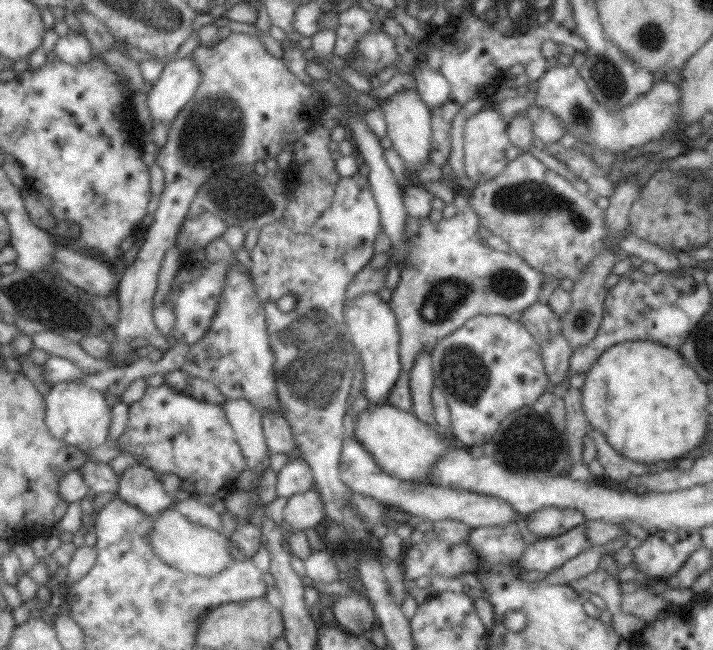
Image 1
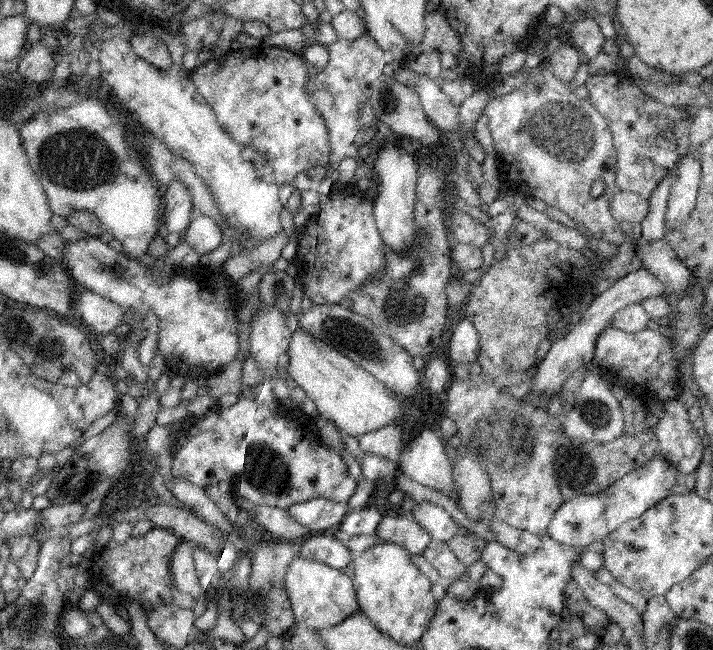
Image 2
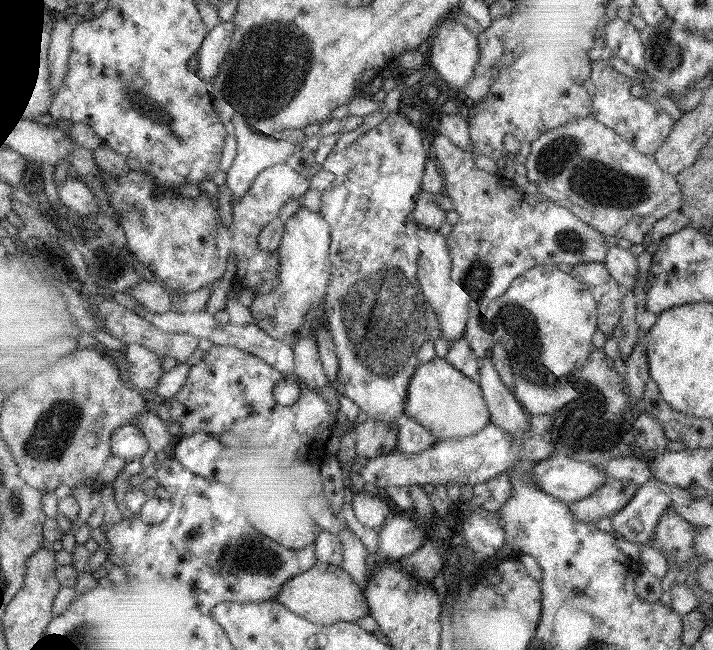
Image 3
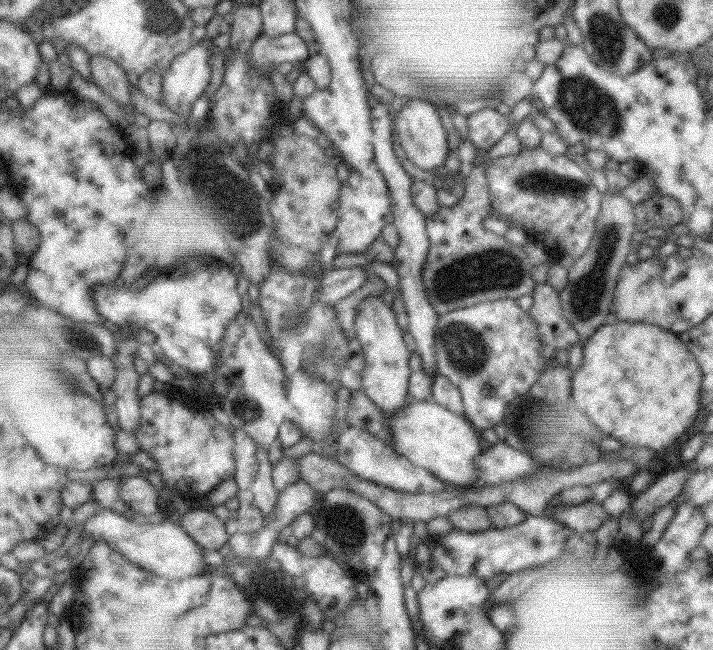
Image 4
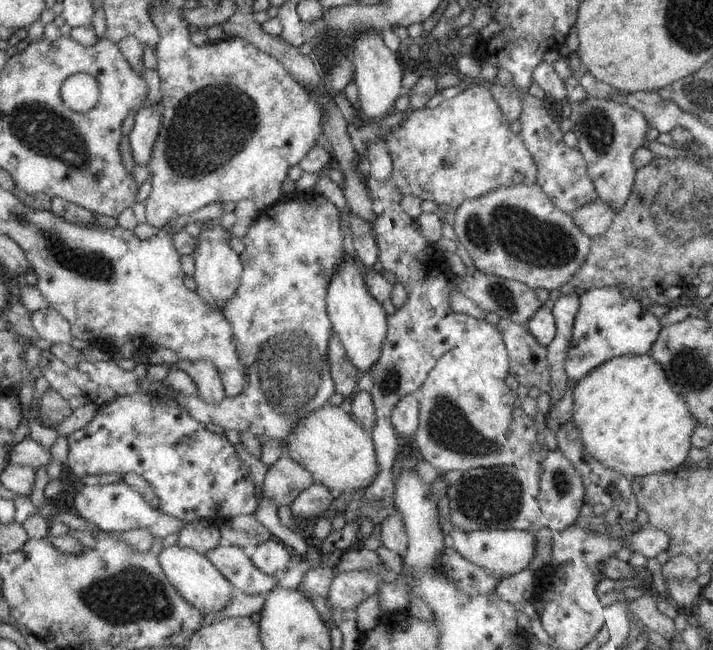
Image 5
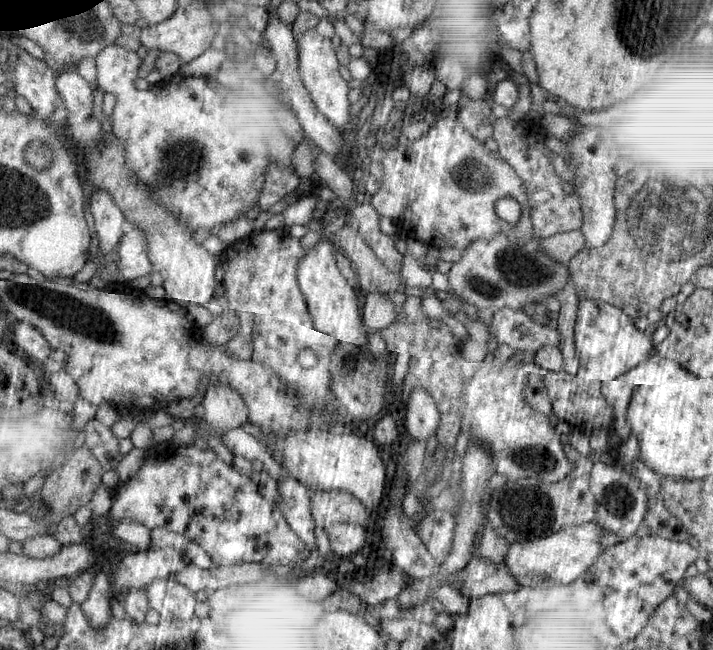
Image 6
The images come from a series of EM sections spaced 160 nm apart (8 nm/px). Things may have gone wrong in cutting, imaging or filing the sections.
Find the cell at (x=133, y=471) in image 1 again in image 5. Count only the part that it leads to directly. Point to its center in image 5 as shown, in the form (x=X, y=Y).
(x=112, y=508)

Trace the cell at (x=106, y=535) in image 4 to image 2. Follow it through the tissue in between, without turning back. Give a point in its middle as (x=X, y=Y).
(x=320, y=596)

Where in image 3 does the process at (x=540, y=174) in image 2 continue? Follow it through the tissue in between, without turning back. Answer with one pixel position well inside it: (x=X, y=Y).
(x=534, y=95)

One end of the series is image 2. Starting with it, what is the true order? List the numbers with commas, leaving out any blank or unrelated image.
2, 6, 5, 3, 1, 4

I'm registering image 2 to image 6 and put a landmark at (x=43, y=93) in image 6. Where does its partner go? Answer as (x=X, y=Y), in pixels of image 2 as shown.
(x=122, y=57)

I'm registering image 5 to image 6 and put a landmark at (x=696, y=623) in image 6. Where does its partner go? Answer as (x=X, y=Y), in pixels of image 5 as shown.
(x=630, y=613)

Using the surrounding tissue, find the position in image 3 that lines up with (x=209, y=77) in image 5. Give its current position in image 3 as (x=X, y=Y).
(x=267, y=13)

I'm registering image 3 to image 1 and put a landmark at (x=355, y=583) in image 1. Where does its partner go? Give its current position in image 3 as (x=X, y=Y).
(x=416, y=548)

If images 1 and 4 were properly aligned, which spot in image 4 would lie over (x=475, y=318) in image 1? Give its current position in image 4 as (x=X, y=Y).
(x=481, y=303)

